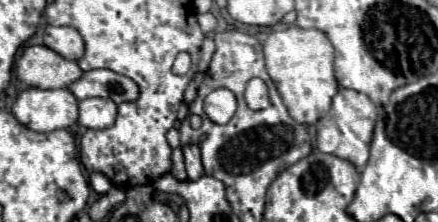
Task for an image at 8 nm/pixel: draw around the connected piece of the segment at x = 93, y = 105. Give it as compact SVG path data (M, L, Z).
M86 98L80 102L78 124L94 130L110 128L116 122L116 104L110 98Z

